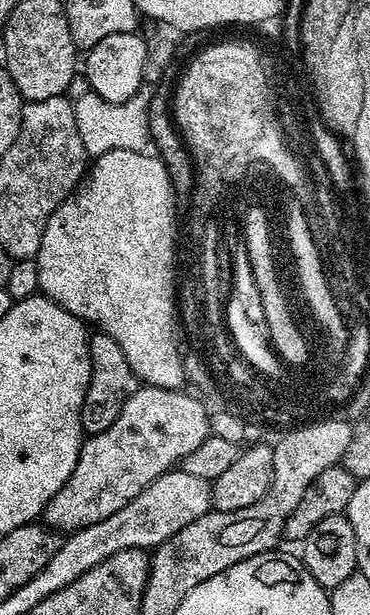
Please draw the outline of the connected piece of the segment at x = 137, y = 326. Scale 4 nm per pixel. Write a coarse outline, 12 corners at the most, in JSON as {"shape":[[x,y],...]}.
{"shape":[[112,149],[48,217],[39,292],[181,378],[170,191]]}

